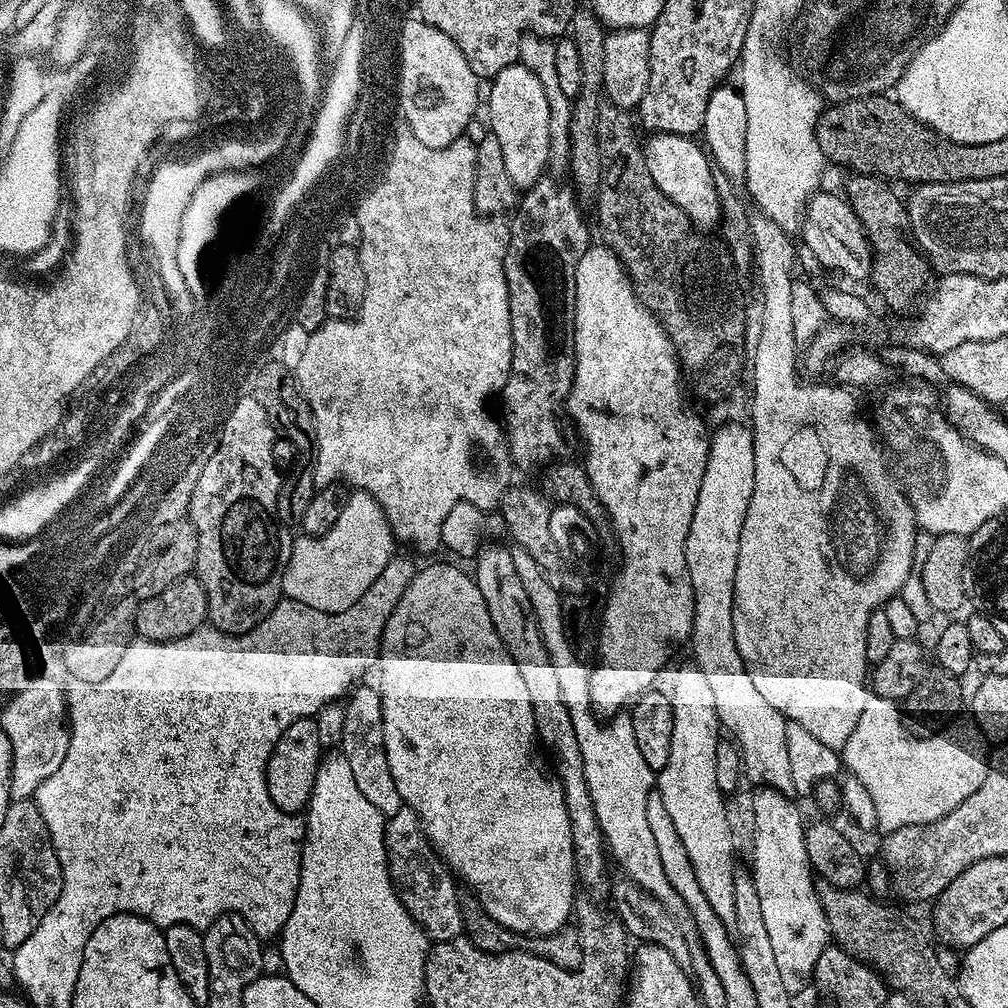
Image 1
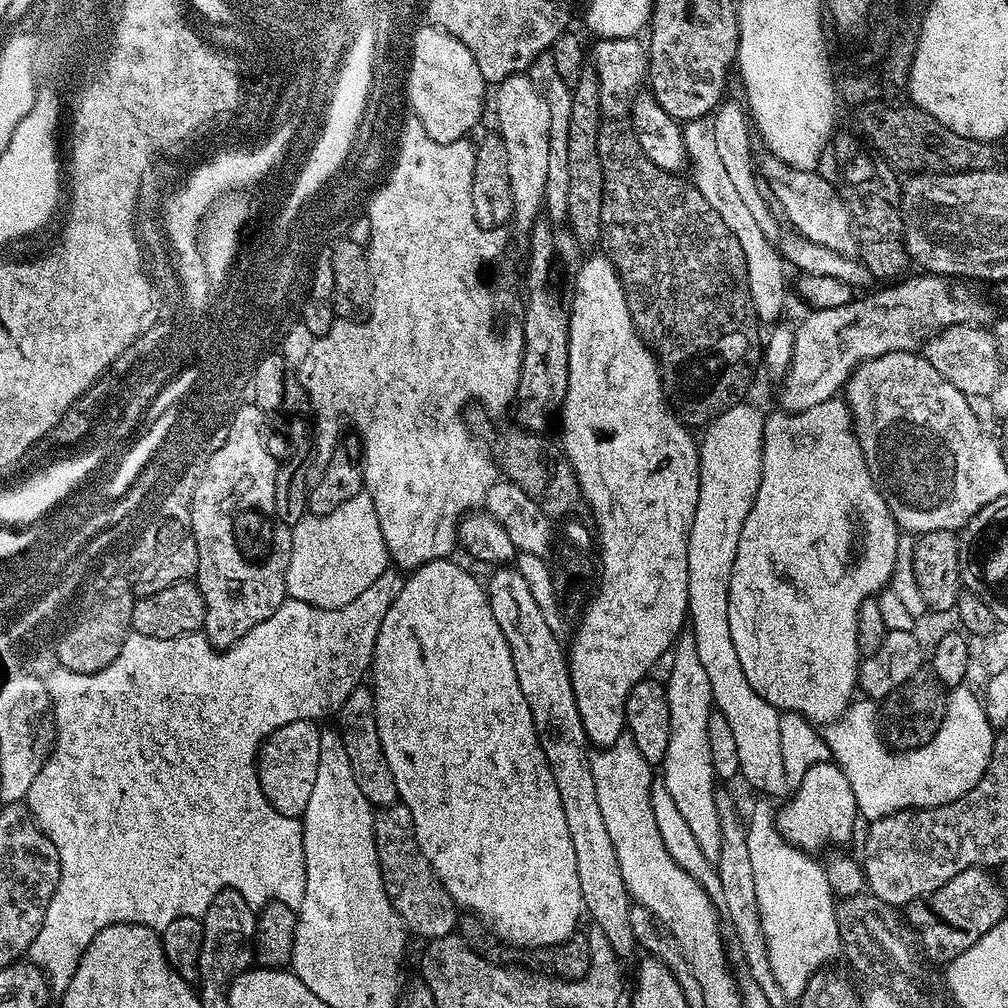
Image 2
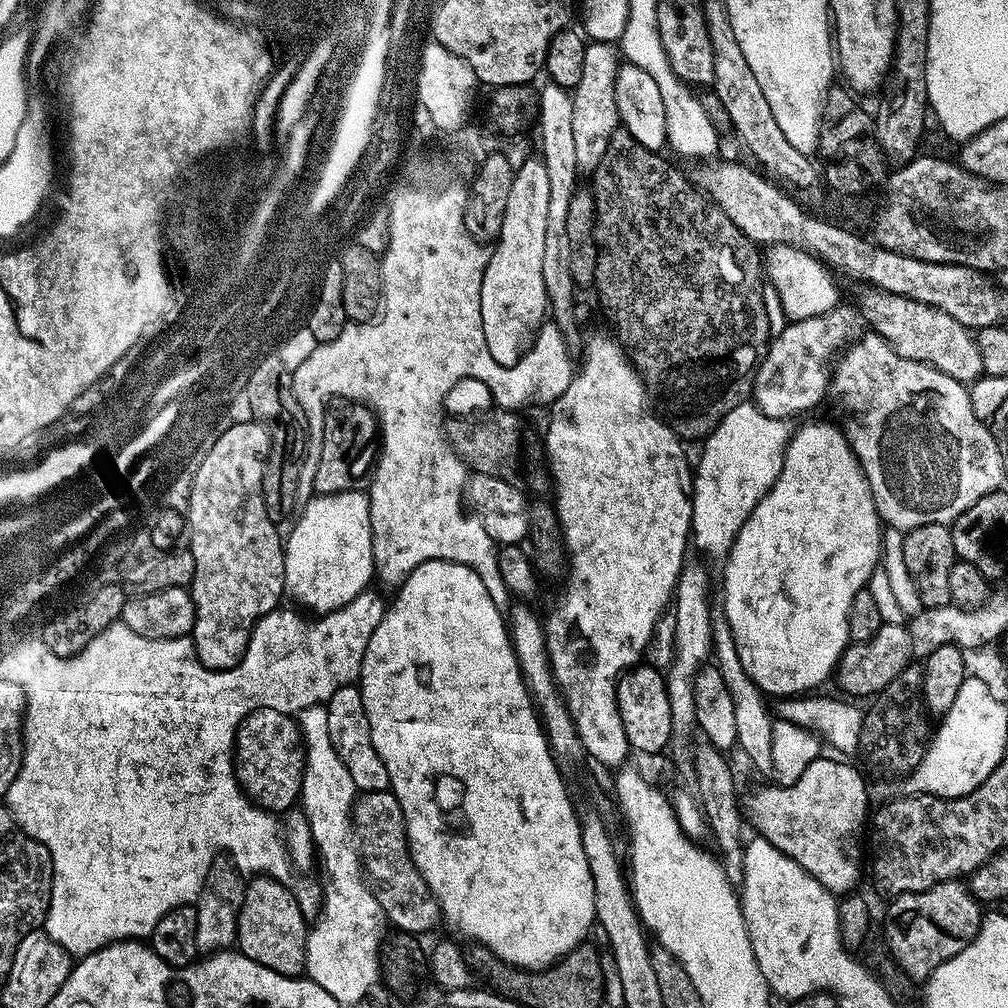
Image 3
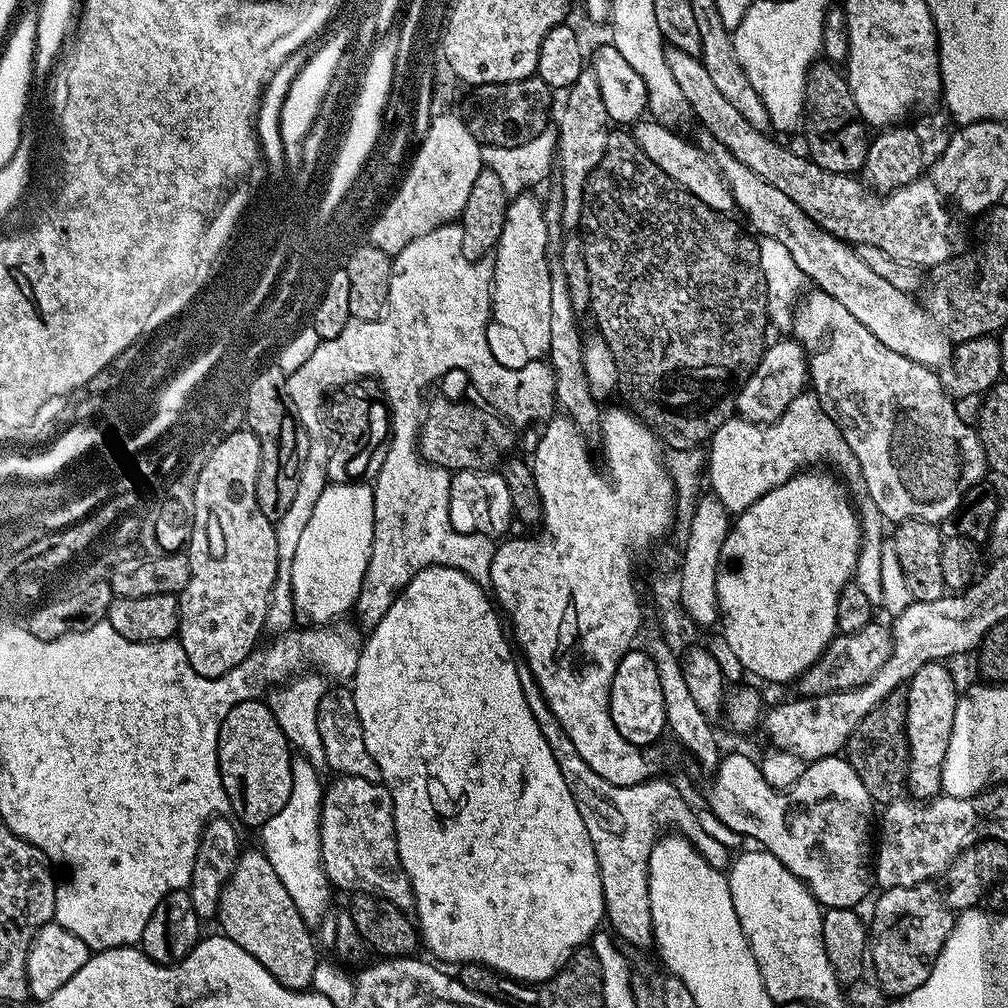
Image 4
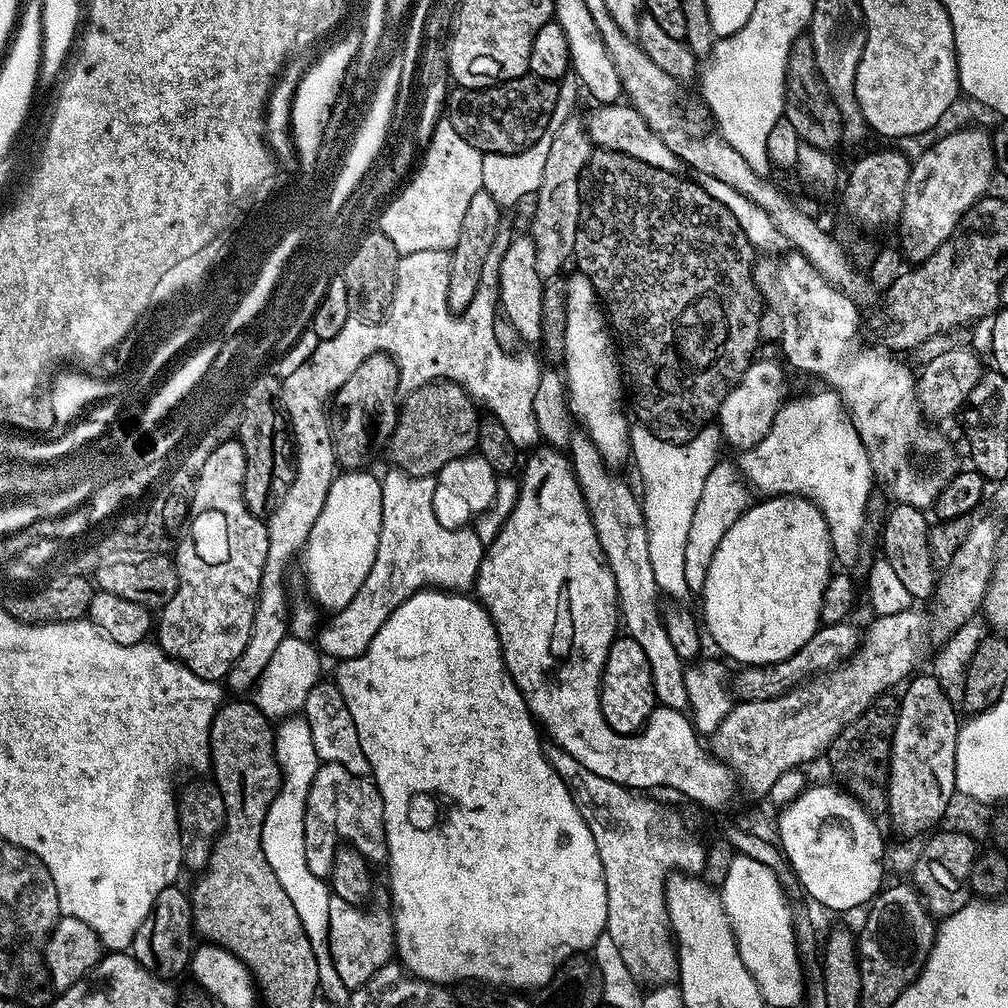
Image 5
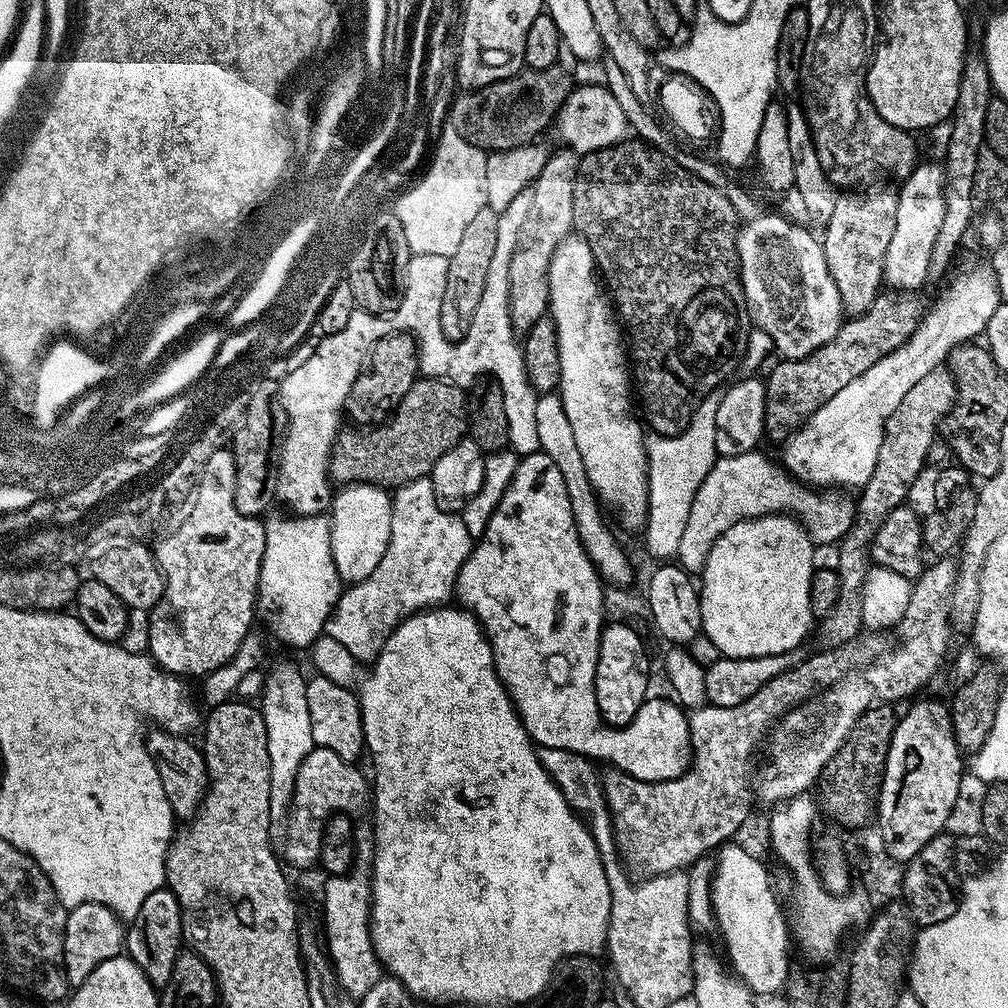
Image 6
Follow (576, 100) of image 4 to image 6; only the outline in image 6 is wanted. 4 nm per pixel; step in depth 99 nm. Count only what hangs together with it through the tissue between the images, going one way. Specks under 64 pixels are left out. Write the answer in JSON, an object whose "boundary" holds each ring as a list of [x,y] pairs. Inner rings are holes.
{"boundary":[[[571,150],[553,151],[541,173],[531,184],[534,199],[530,205],[530,214],[522,222],[518,242],[514,246],[513,258],[510,259],[509,276],[509,312],[510,322],[516,334],[526,334],[548,311],[548,271],[550,258],[554,250],[571,235],[574,230],[574,182],[578,167],[577,153]]]}

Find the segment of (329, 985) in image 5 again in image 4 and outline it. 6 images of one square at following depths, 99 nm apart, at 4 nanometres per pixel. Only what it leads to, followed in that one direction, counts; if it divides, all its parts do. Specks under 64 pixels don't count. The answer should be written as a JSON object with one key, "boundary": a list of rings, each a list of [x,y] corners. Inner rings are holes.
{"boundary":[[[293,759],[290,798],[286,798],[286,806],[259,829],[259,847],[270,866],[274,866],[274,874],[278,874],[282,886],[286,886],[286,894],[294,898],[298,914],[302,914],[310,926],[316,926],[334,895],[320,857],[320,806],[326,790],[320,786],[319,776],[318,769],[308,760]]]}

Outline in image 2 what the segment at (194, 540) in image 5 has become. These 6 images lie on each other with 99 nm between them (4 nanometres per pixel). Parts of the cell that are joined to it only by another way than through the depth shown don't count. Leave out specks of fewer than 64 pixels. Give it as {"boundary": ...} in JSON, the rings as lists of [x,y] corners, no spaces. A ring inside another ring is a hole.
{"boundary":[[[244,404],[237,409],[228,424],[227,432],[225,432],[223,439],[220,440],[217,449],[213,452],[214,459],[208,464],[207,471],[196,477],[196,484],[193,487],[191,536],[196,539],[196,545],[198,546],[198,570],[194,577],[194,583],[200,588],[201,596],[205,602],[203,635],[208,637],[213,648],[217,650],[233,648],[247,632],[254,630],[254,626],[258,626],[263,620],[274,615],[284,604],[288,591],[286,570],[288,569],[290,550],[292,549],[292,528],[283,524],[276,517],[276,511],[274,510],[274,482],[276,481],[278,460],[272,457],[272,452],[268,449],[268,440],[264,437],[264,428],[266,429],[266,417],[256,405]]]}

